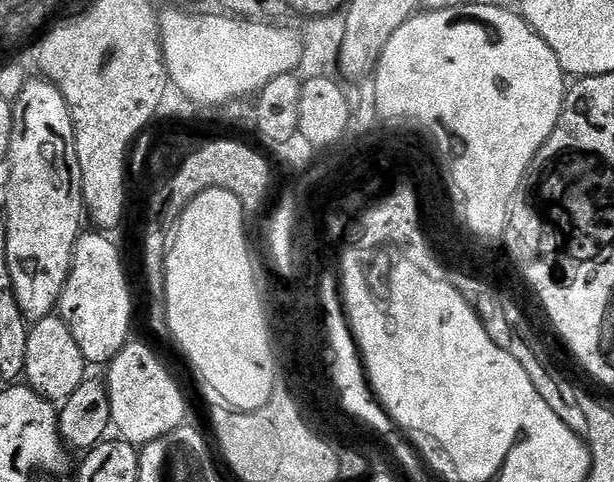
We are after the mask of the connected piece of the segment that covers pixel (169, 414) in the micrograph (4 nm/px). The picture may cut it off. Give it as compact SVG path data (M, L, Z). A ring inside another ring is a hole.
M120 338L102 358L107 368L105 383L111 407L111 422L122 439L130 444L142 446L180 427L187 416L187 400L179 384L167 373L167 368L151 356L143 344L135 340Z

